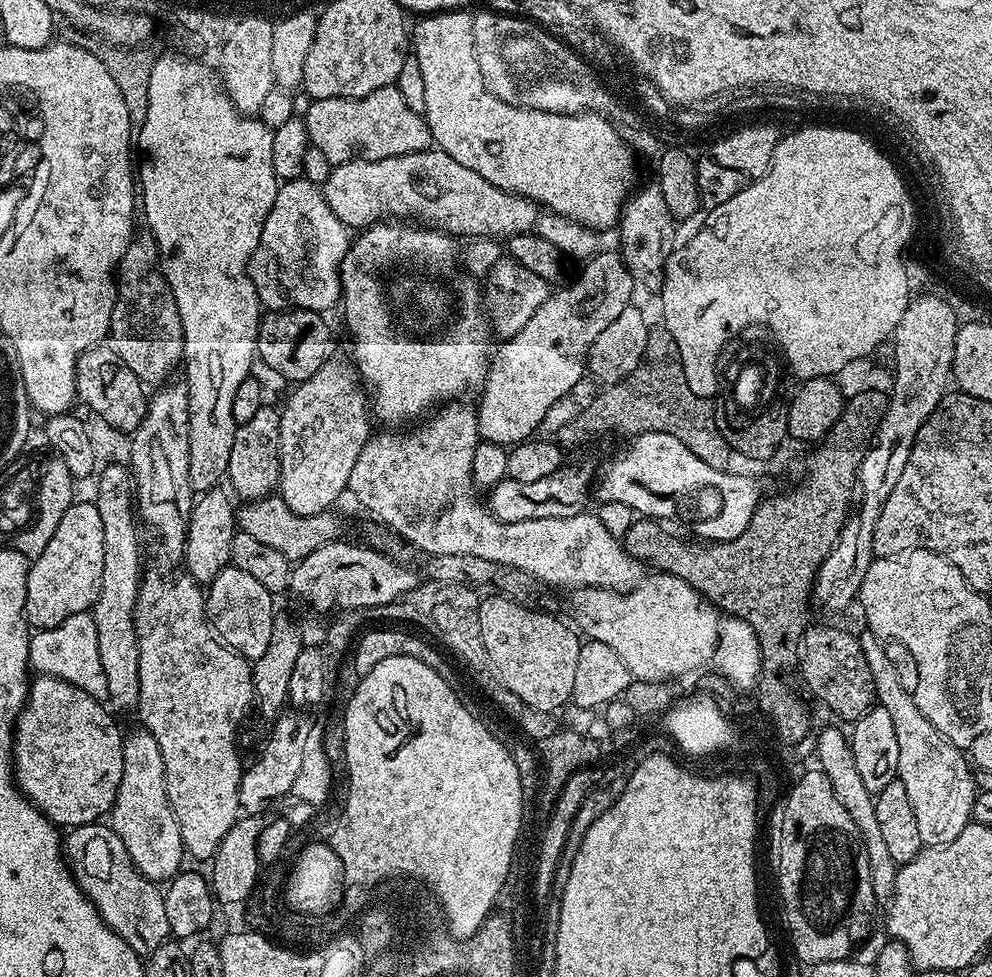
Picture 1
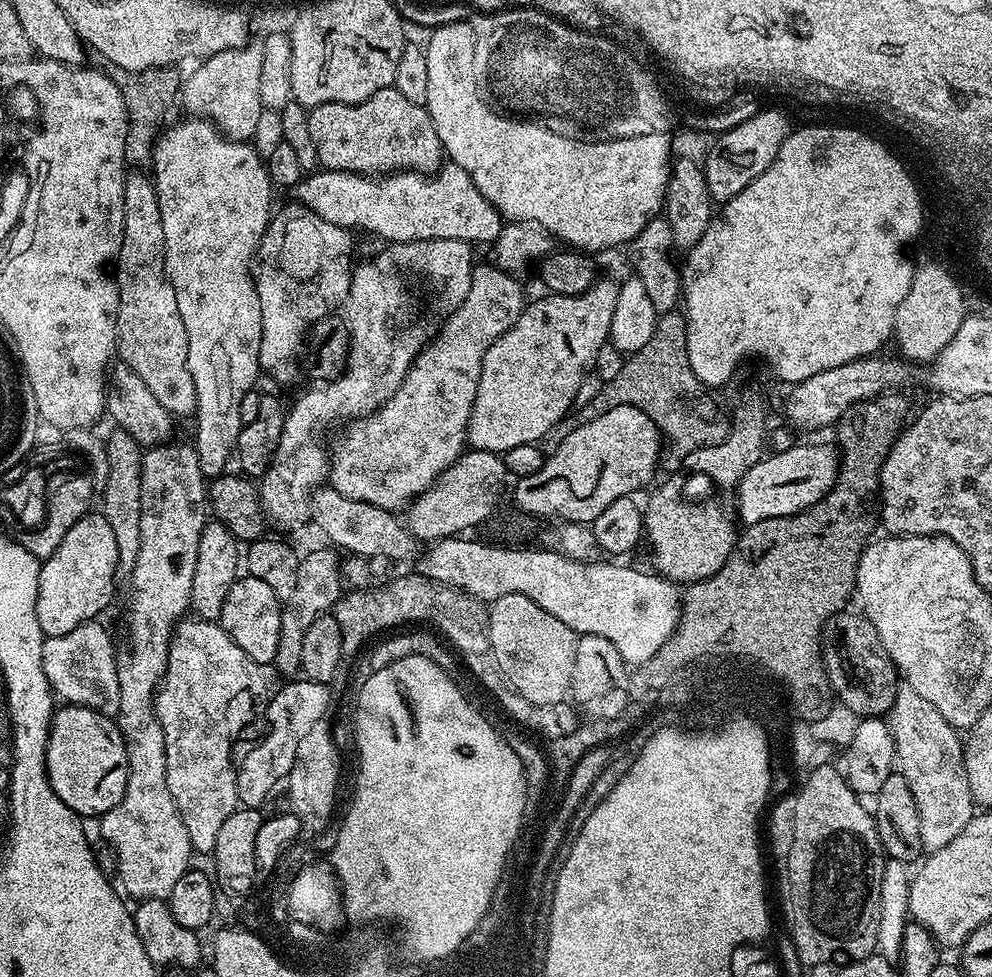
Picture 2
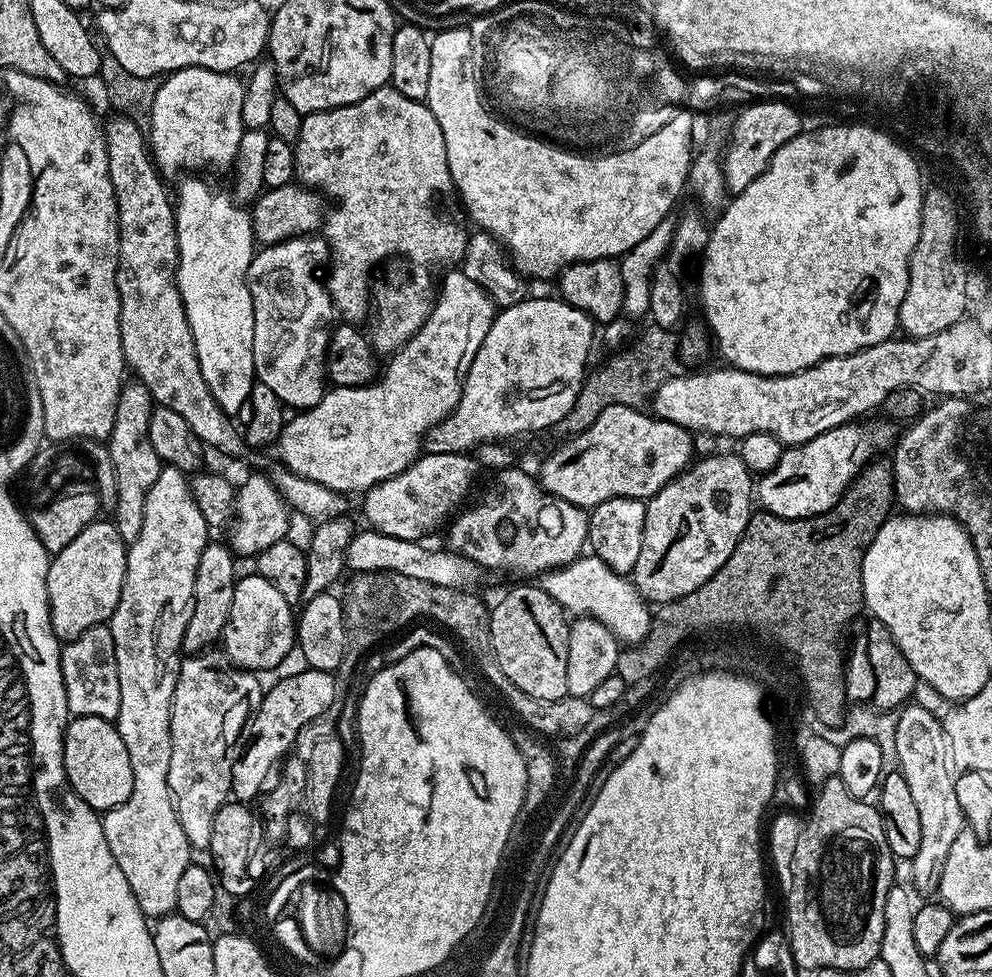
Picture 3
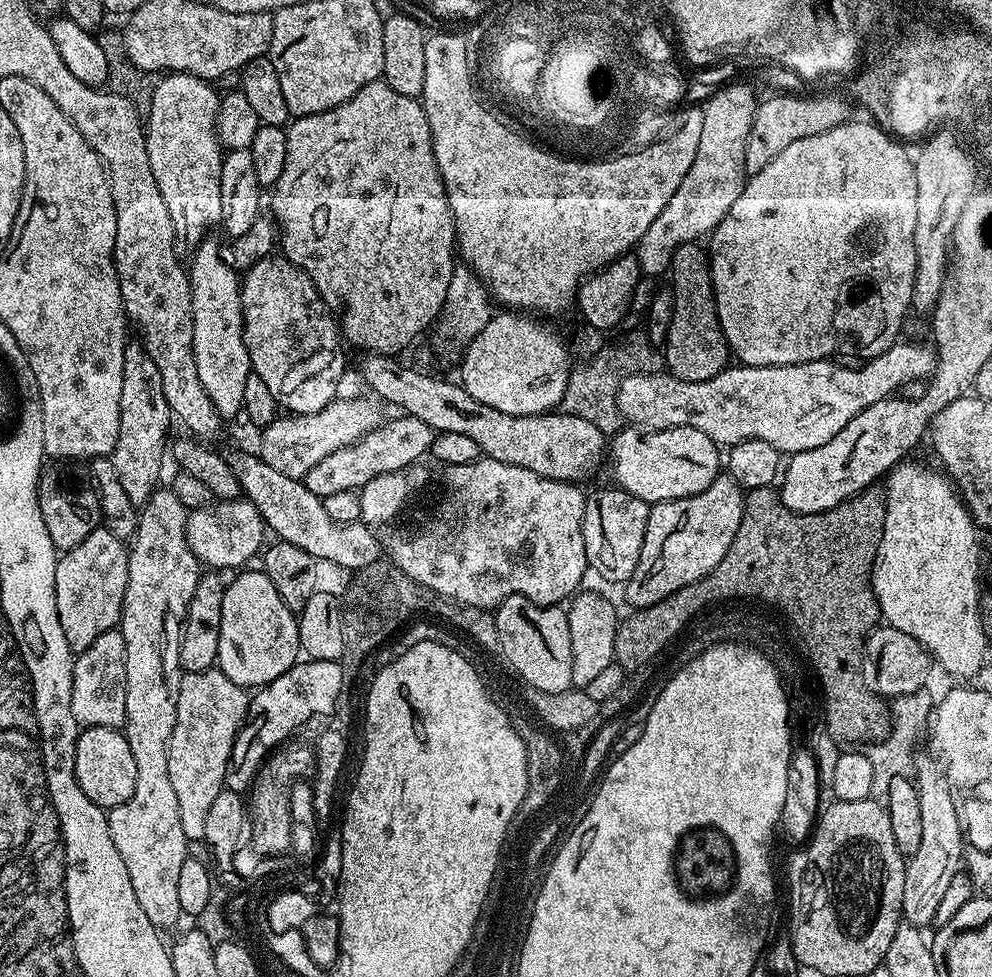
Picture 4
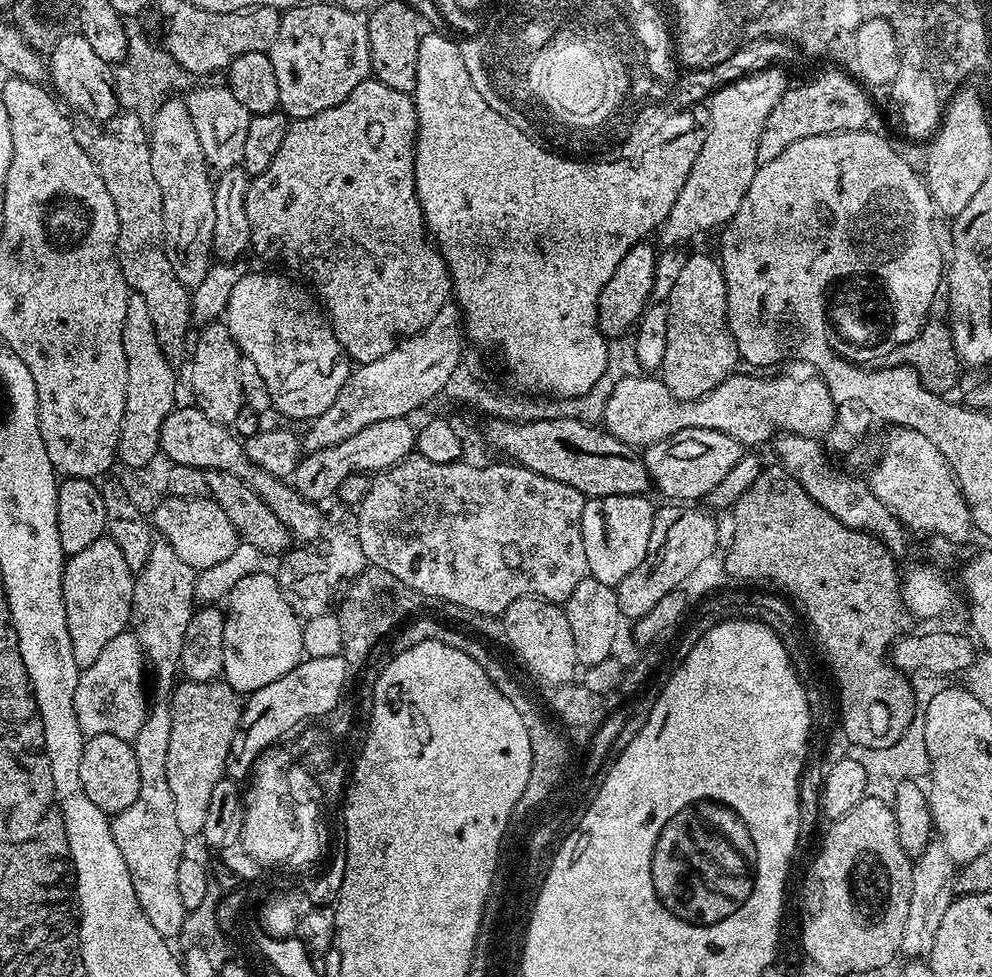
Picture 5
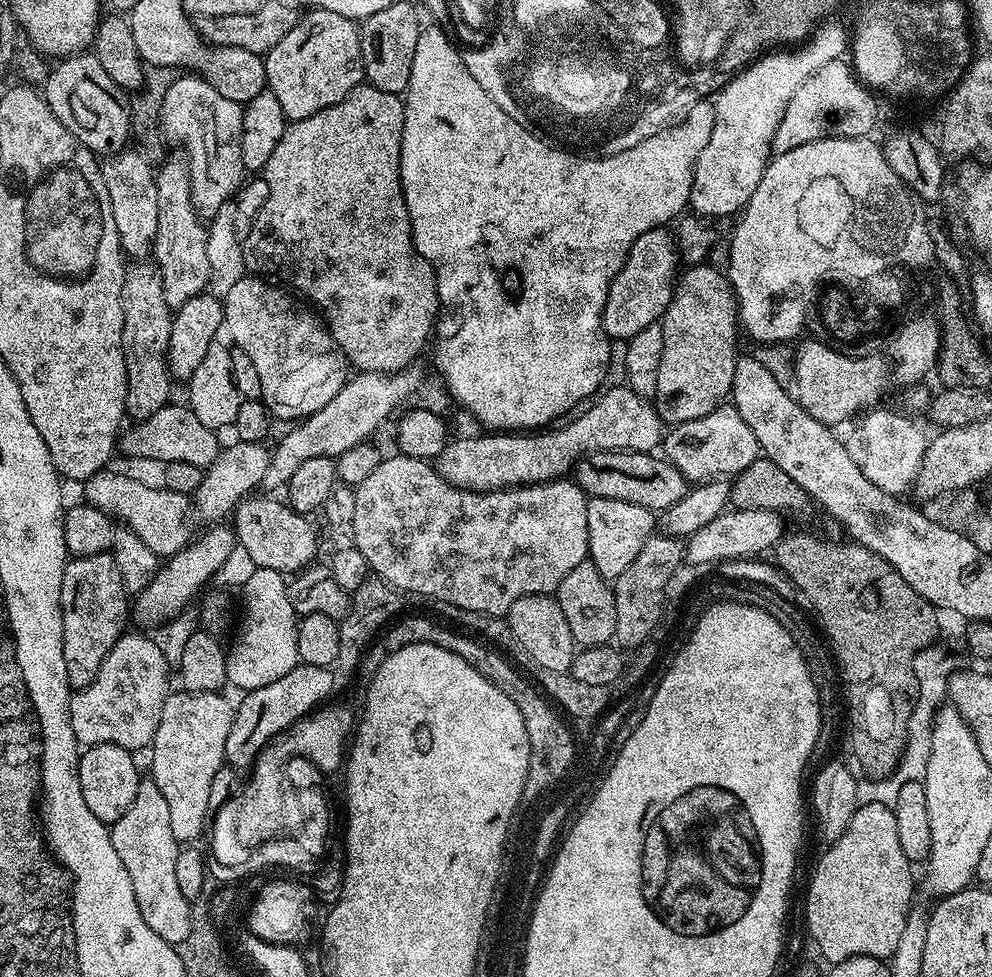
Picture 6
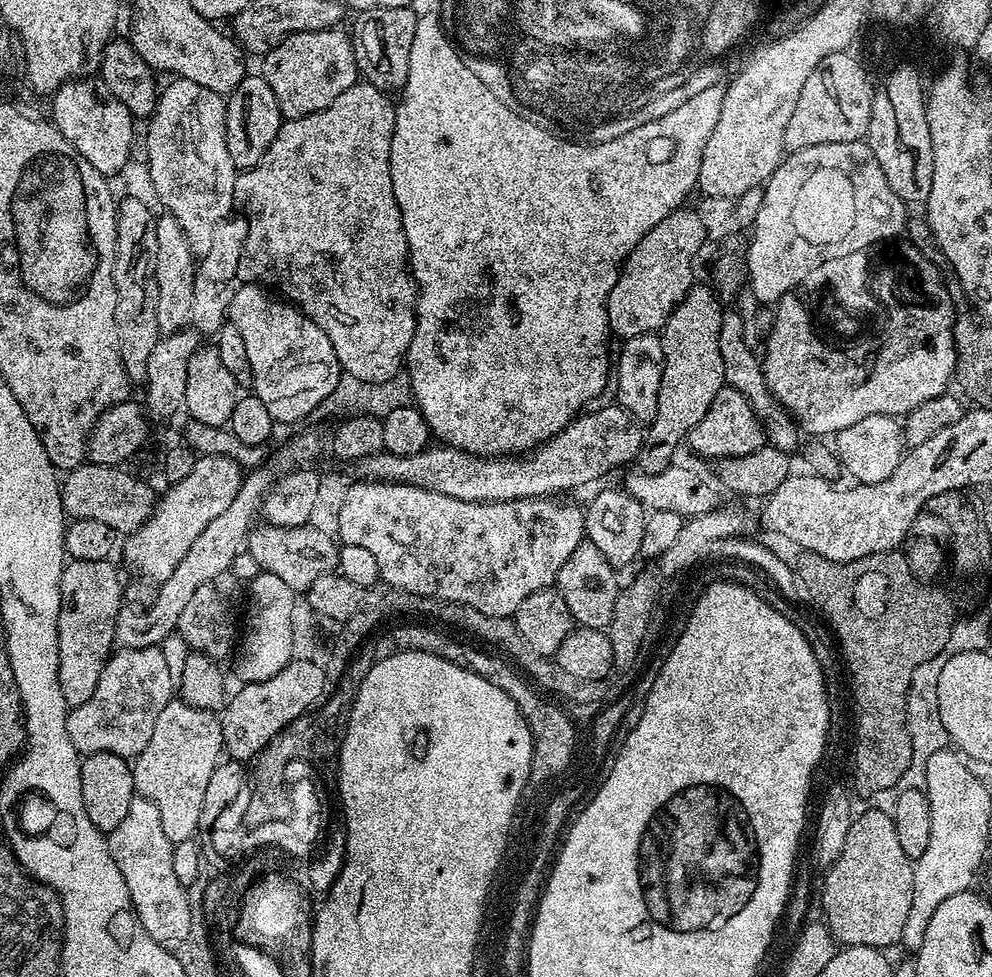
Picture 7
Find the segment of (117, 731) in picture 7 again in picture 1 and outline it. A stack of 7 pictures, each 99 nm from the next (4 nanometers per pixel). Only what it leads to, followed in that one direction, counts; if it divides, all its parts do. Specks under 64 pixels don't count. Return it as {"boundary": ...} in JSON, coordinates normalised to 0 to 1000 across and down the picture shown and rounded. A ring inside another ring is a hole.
{"boundary":[[[92,625],[71,628],[71,633],[58,637],[58,641],[33,646],[28,653],[28,678],[37,689],[71,698],[71,702],[87,706],[91,714],[108,718],[107,690],[99,669],[99,644],[95,641]]]}

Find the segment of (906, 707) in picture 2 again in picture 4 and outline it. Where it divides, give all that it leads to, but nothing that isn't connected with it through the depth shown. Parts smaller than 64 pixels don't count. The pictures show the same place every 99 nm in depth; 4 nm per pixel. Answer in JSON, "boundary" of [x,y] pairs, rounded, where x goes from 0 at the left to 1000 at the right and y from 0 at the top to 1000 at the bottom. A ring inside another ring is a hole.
{"boundary":[[[939,773],[929,774],[921,782],[921,801],[925,809],[925,825],[929,829],[929,862],[911,885],[913,907],[909,911],[909,931],[914,945],[935,948],[940,946],[942,936],[946,936],[946,927],[958,902],[969,896],[974,861],[955,792]]]}

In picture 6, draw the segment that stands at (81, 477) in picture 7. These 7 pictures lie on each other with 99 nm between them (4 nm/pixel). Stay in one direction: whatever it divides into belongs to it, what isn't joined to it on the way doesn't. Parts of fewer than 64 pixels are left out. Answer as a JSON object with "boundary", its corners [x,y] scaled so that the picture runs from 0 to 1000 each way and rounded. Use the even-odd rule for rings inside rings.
{"boundary":[[[113,482],[100,483],[84,492],[84,511],[112,528],[114,533],[135,542],[135,547],[139,547],[139,551],[143,551],[143,555],[147,555],[147,559],[155,563],[158,571],[170,571],[189,560],[196,549],[191,509],[164,497],[152,499],[133,487]]]}

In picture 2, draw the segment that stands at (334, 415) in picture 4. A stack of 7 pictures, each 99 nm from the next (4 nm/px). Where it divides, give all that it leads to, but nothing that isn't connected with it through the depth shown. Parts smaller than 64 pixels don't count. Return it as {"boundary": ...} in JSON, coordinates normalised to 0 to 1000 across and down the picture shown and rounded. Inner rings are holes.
{"boundary":[[[489,268],[489,270],[481,269],[479,273],[477,273],[476,288],[474,289],[473,300],[470,301],[468,308],[465,311],[463,311],[459,317],[452,320],[450,327],[447,329],[447,331],[445,331],[445,332],[448,332],[448,331],[449,332],[446,333],[445,336],[443,333],[442,339],[439,341],[439,343],[436,343],[434,349],[428,352],[427,357],[423,359],[423,361],[417,366],[417,371],[413,375],[413,379],[409,383],[409,387],[405,391],[405,395],[401,395],[401,399],[391,408],[391,410],[389,410],[389,412],[383,415],[383,417],[380,418],[378,422],[373,422],[371,423],[370,426],[362,427],[362,429],[360,429],[358,432],[352,433],[350,437],[348,437],[348,438],[351,438],[351,437],[352,438],[348,440],[347,447],[345,447],[344,450],[341,451],[339,455],[337,456],[334,455],[333,495],[334,495],[334,498],[339,499],[341,502],[341,506],[349,506],[349,510],[357,510],[361,514],[373,514],[374,516],[376,516],[377,518],[381,518],[382,520],[390,520],[392,522],[403,522],[403,519],[404,521],[406,521],[408,518],[415,516],[415,514],[418,512],[420,508],[422,508],[423,505],[429,503],[429,501],[433,498],[439,493],[439,491],[445,485],[447,485],[447,483],[450,482],[451,479],[454,478],[455,475],[458,474],[460,470],[462,470],[465,467],[465,464],[467,464],[470,459],[470,447],[472,444],[472,429],[474,428],[474,424],[476,423],[476,417],[478,416],[478,407],[482,403],[482,391],[486,387],[486,371],[490,366],[490,358],[494,358],[494,354],[498,354],[498,350],[502,350],[502,346],[506,342],[510,342],[510,338],[514,338],[514,334],[518,334],[518,330],[522,327],[522,324],[524,324],[524,322],[526,321],[526,317],[528,316],[528,313],[530,310],[530,304],[528,304],[528,295],[524,291],[527,291],[527,290],[525,290],[525,288],[521,286],[521,284],[516,282],[512,278],[507,278],[507,276],[500,273],[500,271],[495,268]]]}

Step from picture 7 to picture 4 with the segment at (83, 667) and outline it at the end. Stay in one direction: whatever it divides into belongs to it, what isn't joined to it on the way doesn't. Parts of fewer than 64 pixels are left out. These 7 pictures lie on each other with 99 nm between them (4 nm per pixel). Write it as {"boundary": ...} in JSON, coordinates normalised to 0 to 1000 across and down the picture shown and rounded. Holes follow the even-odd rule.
{"boundary":[[[104,538],[95,542],[87,555],[79,555],[70,565],[57,572],[54,600],[56,601],[56,627],[58,637],[63,637],[63,649],[67,649],[67,657],[74,668],[86,667],[103,649],[114,646],[121,638],[121,625],[125,619],[127,596],[129,595],[129,561],[126,554],[120,553],[109,540]]]}

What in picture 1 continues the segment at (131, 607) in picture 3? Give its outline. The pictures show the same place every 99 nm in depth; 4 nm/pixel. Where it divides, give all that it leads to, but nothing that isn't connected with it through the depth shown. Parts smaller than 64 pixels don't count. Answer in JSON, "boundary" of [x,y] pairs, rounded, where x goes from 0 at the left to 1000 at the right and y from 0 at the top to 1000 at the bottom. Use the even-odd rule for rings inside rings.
{"boundary":[[[184,392],[175,393],[152,402],[143,436],[139,436],[139,440],[131,446],[131,478],[135,488],[135,508],[139,513],[140,531],[153,539],[154,547],[161,552],[162,563],[171,572],[180,574],[185,568],[185,556],[190,551],[196,505],[192,497],[190,468],[190,399]],[[137,743],[133,750],[130,748],[125,754],[123,800],[119,800],[117,821],[111,832],[111,845],[119,854],[119,858],[123,858],[123,866],[127,866],[127,874],[131,874],[135,886],[148,901],[170,903],[183,892],[181,883],[188,880],[188,873],[179,837],[175,837],[175,829],[167,813],[167,784],[163,781],[163,767],[159,765],[155,751],[151,751],[143,743]]]}

